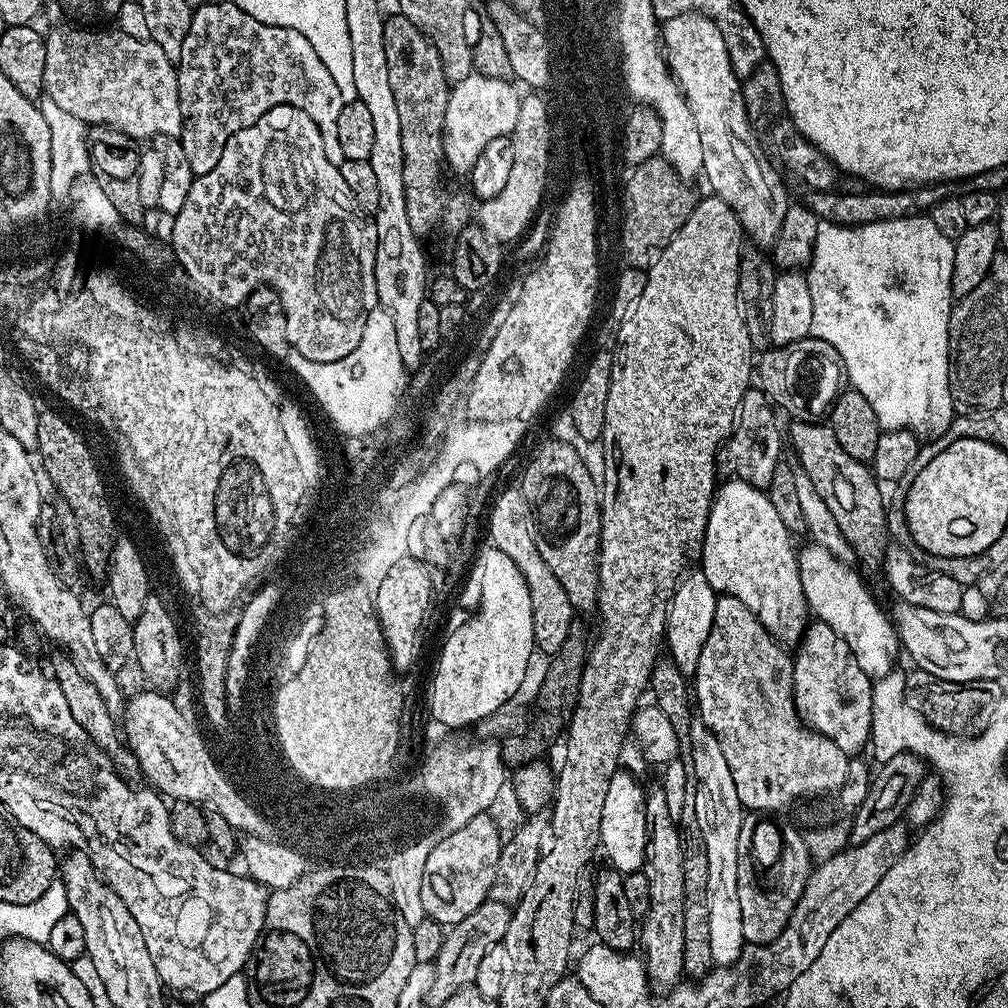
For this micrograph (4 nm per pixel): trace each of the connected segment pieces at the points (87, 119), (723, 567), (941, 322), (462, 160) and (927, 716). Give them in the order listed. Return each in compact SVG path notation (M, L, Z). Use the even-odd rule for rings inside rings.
M64 24L44 36L46 70L43 95L54 100L59 109L66 110L84 125L104 124L124 132L137 142L151 141L153 136L179 137L184 129L182 106L178 98L177 65L152 40L132 38L121 30L95 32L92 28L71 28Z
M728 478L716 489L712 498L712 509L706 522L704 542L699 549L698 556L704 559L702 571L706 582L718 594L733 596L755 612L762 622L764 629L770 633L781 645L799 645L803 640L806 629L810 624L808 603L802 590L800 577L800 562L797 549L792 549L794 536L782 524L767 491L750 486L745 480Z
M928 214L875 221L872 224L856 224L852 227L831 222L822 222L818 226L818 238L812 251L810 267L806 272L810 294L814 298L812 335L819 340L830 342L830 346L834 346L834 350L838 350L840 360L844 364L847 383L855 392L862 394L862 398L866 398L866 402L870 402L870 406L874 406L874 414L878 414L881 429L889 432L907 430L920 438L937 438L946 431L952 422L954 405L952 403L952 383L948 381L948 316L952 313L954 303L952 275L954 274L955 249L953 240L946 238L946 234L942 234L942 230L938 230L938 226L934 226L932 217Z
M472 71L466 78L451 85L444 119L444 159L456 172L471 173L472 163L494 138L510 136L517 125L521 93L507 79L488 77Z
M915 671L915 676L907 677L905 698L910 706L924 716L925 725L949 732L952 738L971 738L980 735L990 726L994 710L998 710L1000 699L1006 694L1005 685L999 680L979 680L973 684L955 684L934 678L934 674Z

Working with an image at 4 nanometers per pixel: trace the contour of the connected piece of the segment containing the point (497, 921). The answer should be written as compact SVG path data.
M489 898L478 906L478 910L474 910L474 914L462 918L462 922L451 925L447 929L444 944L435 961L434 988L437 993L444 992L445 997L450 997L459 988L471 985L475 981L476 967L478 962L482 962L482 954L486 954L486 950L494 944L503 944L506 930L510 930L512 914L513 909L509 905Z

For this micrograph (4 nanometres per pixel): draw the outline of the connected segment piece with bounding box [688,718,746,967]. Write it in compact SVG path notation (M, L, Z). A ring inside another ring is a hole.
M693 719L691 724L691 738L688 741L690 747L690 770L696 778L694 801L696 813L701 827L706 853L708 857L709 893L710 893L710 949L712 958L717 967L728 967L741 956L741 950L746 946L742 932L742 909L738 894L738 862L740 854L740 832L746 810L738 798L738 790L734 787L734 778L731 777L730 766L727 765L726 756L719 745L713 732L700 721Z

